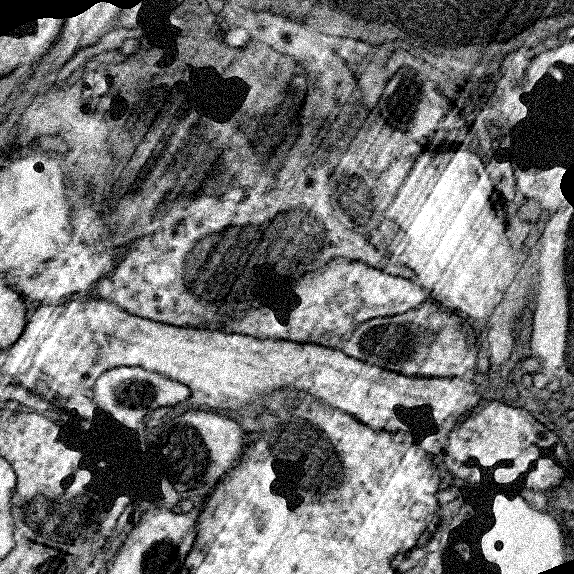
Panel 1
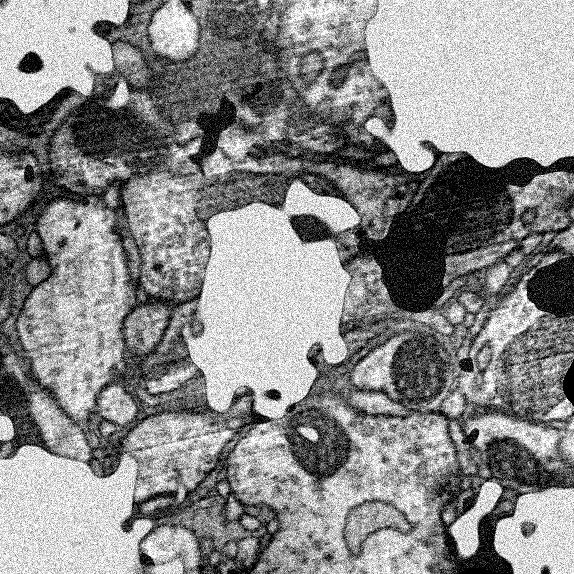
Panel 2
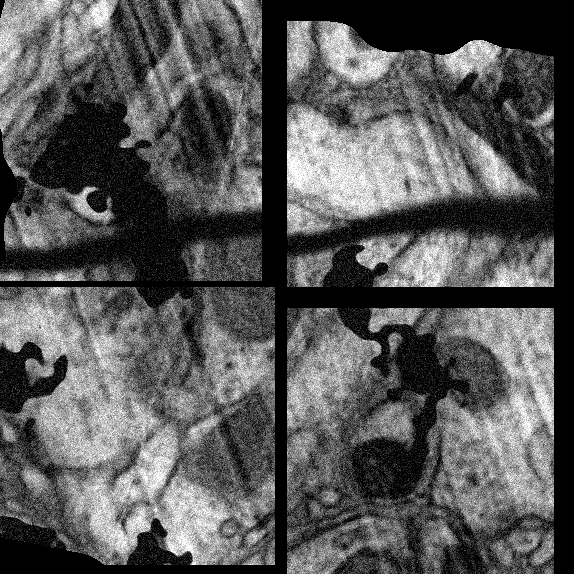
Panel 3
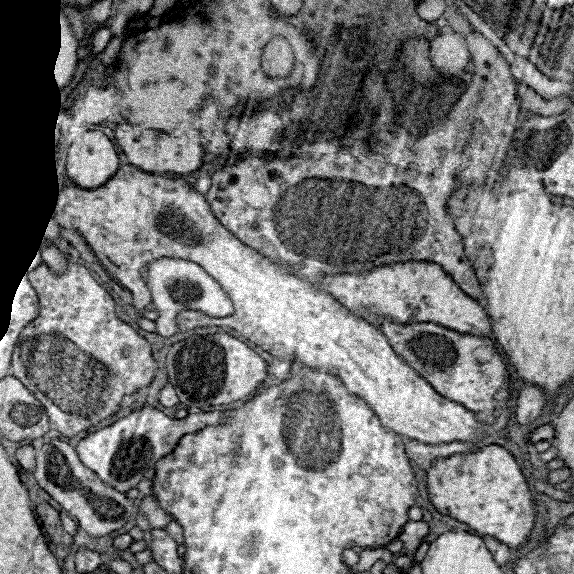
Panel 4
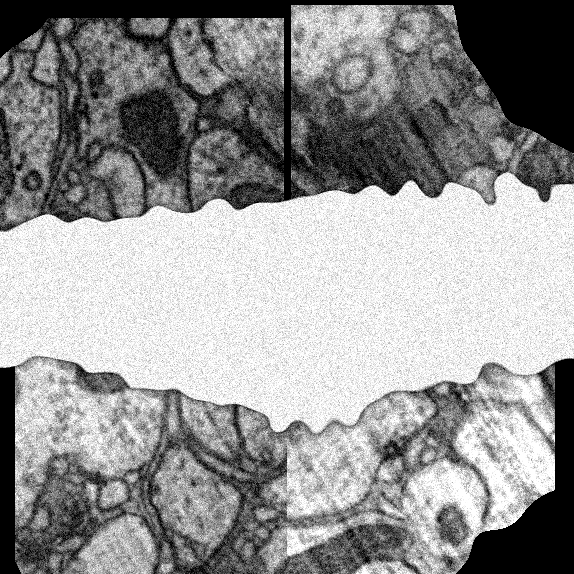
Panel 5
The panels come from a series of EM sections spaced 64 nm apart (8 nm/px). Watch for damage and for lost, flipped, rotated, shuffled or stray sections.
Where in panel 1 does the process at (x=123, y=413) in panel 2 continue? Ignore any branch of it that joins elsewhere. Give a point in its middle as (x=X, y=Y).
(x=501, y=340)

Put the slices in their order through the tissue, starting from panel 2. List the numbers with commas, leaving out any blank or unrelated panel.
2, 3, 5, 4, 1

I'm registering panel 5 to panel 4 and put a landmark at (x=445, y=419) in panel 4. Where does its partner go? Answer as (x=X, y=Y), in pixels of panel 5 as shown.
(x=221, y=438)

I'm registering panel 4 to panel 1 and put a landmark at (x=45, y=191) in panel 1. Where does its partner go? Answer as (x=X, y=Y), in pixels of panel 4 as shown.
(x=188, y=67)

